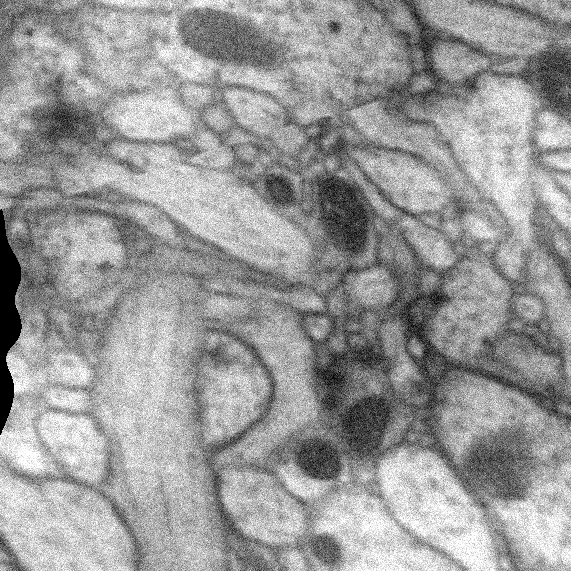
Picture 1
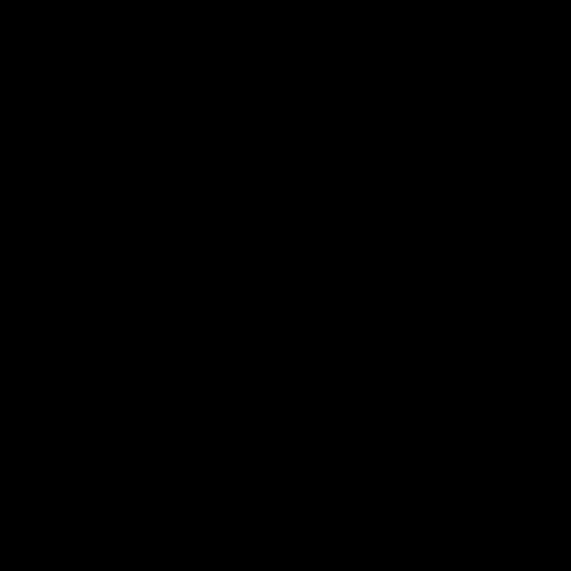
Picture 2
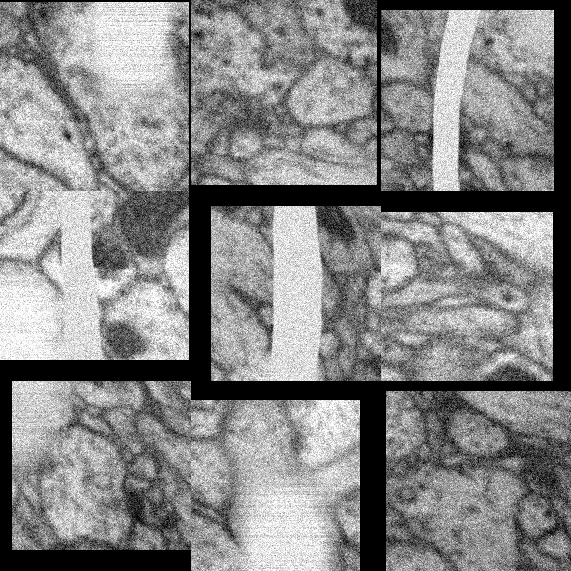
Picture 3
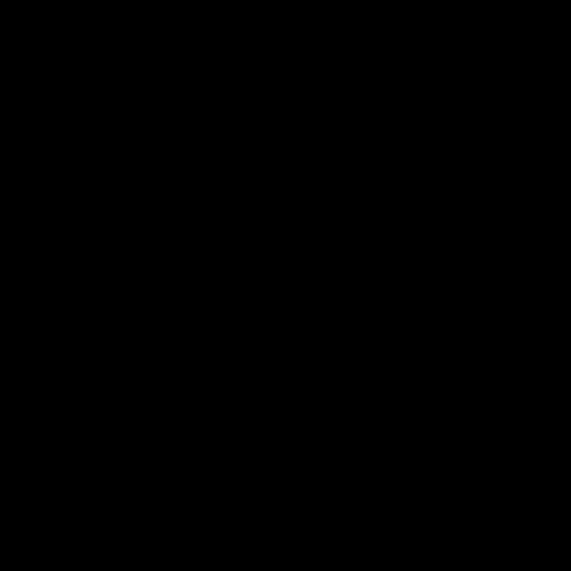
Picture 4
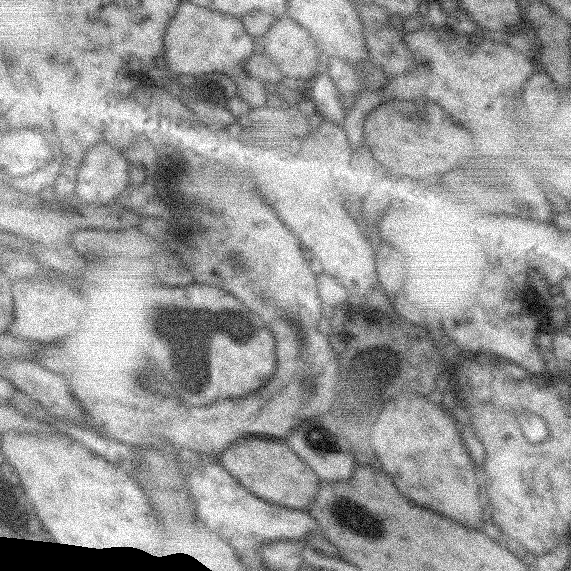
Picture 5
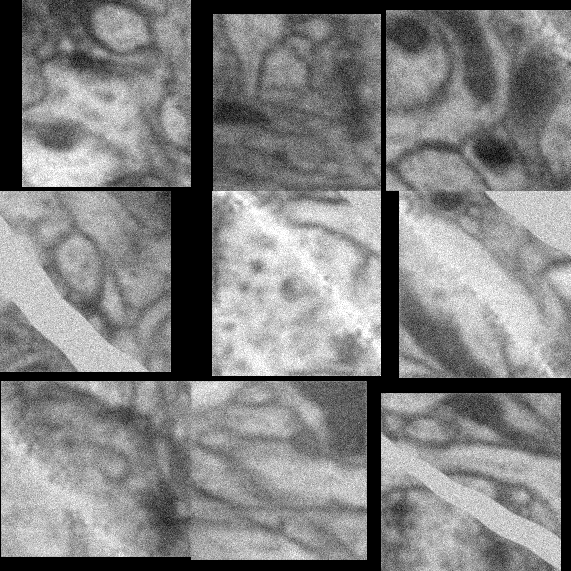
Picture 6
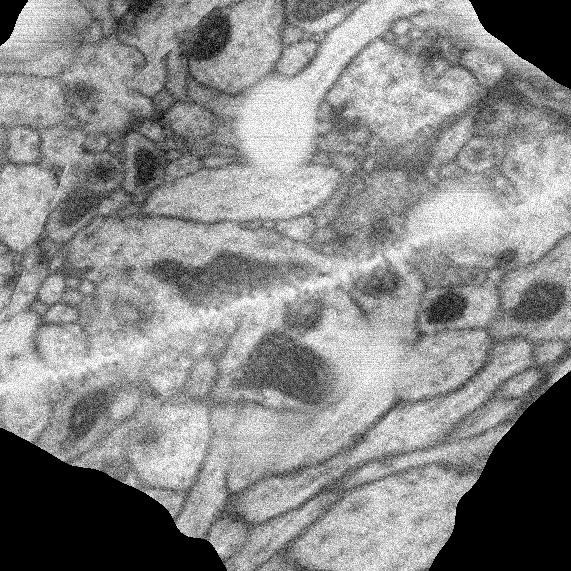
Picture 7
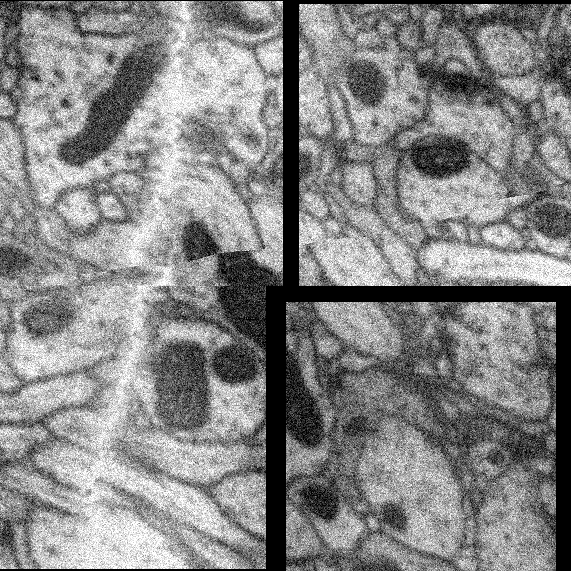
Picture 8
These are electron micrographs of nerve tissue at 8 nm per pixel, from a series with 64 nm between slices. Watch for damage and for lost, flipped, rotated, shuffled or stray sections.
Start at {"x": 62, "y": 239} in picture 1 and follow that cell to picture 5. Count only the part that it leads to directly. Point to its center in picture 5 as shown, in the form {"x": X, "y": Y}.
{"x": 105, "y": 175}

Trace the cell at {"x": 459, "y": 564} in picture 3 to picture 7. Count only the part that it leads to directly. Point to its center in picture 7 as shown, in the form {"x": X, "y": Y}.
{"x": 177, "y": 15}

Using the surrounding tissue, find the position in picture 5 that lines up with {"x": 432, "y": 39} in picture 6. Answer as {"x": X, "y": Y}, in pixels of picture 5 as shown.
{"x": 262, "y": 335}

